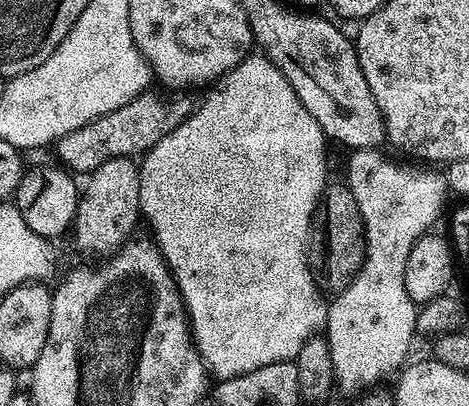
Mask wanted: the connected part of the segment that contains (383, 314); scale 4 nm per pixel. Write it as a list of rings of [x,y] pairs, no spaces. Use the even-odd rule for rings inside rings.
[[[363,148],[352,153],[349,160],[347,192],[365,223],[365,260],[353,276],[353,281],[328,301],[323,336],[328,341],[333,371],[341,376],[379,377],[387,372],[396,373],[406,363],[405,355],[417,332],[418,305],[405,289],[407,254],[420,236],[426,235],[437,220],[447,197],[444,175],[432,172],[429,166],[388,160],[381,150]]]

